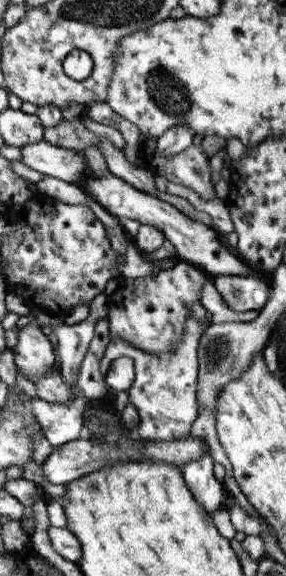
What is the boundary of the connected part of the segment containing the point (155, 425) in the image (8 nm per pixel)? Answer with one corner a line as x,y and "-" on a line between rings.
194,315
192,316
187,322
185,335
178,347
170,353
148,353
144,349
130,345
124,339
112,341
111,338
104,351
104,357
100,361
100,373
104,376
110,371
114,359
130,357
134,360
134,383
129,387
128,403
132,402
134,409
138,410
140,421
135,435
141,439
173,441
190,437
190,427
196,421
200,407
197,389
200,362
197,349
200,347
200,339
205,328

